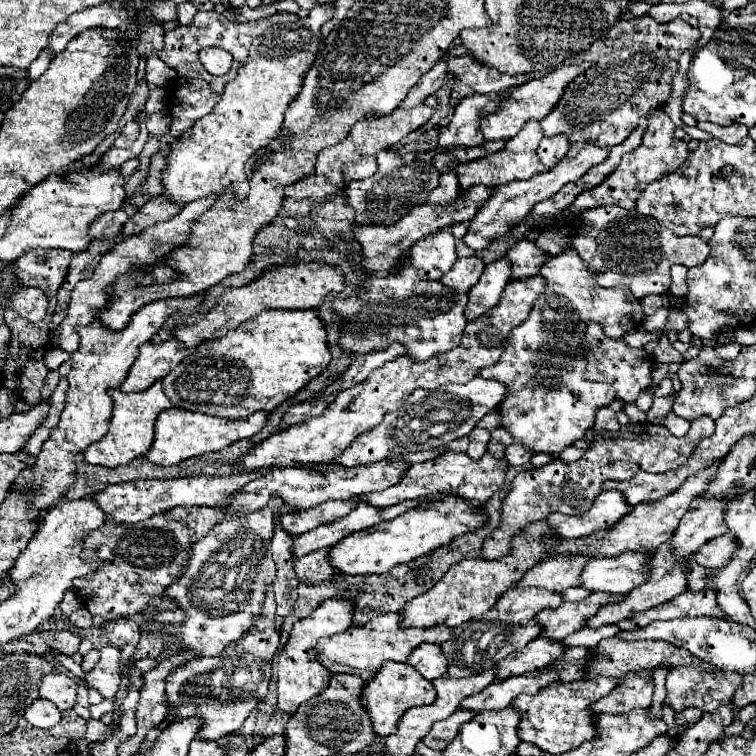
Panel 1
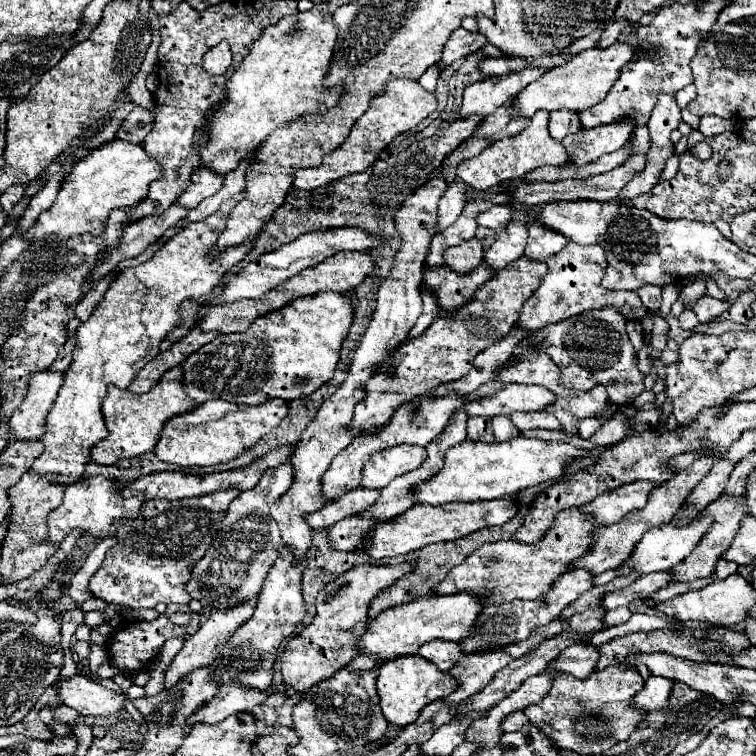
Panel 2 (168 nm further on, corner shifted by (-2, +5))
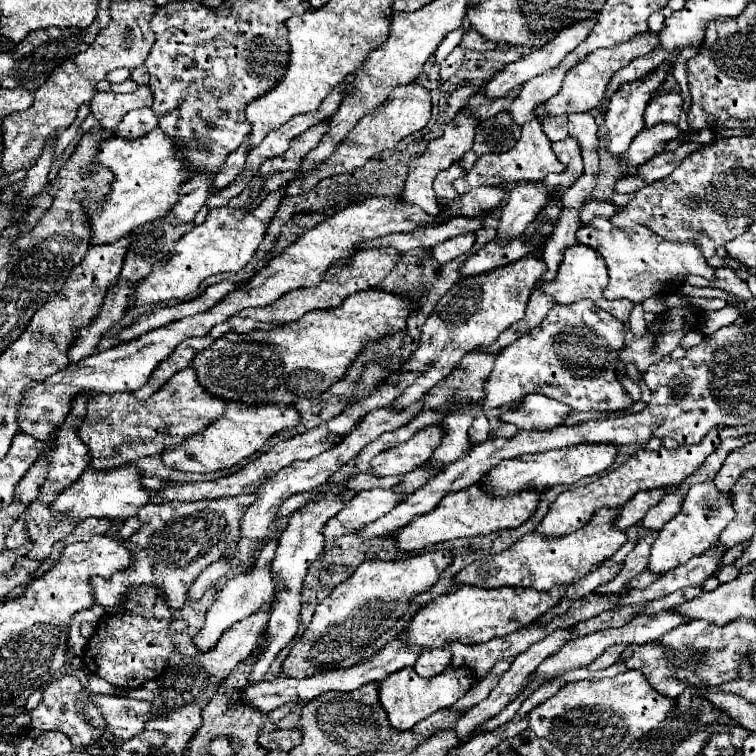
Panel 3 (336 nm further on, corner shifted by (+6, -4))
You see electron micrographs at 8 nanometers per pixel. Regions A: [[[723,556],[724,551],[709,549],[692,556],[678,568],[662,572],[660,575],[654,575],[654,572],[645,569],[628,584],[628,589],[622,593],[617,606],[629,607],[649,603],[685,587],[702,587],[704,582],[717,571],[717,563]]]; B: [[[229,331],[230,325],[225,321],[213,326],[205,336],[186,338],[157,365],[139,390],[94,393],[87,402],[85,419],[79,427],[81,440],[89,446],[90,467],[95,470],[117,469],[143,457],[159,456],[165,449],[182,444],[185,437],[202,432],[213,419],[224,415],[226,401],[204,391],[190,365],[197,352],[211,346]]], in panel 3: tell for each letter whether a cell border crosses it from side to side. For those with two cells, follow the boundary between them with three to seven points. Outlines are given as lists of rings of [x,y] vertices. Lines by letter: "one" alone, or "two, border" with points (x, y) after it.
A: two, border (658, 575), (655, 580), (645, 587), (630, 587), (628, 589)
B: two, border (189, 367), (177, 371), (144, 400), (138, 399), (130, 393)

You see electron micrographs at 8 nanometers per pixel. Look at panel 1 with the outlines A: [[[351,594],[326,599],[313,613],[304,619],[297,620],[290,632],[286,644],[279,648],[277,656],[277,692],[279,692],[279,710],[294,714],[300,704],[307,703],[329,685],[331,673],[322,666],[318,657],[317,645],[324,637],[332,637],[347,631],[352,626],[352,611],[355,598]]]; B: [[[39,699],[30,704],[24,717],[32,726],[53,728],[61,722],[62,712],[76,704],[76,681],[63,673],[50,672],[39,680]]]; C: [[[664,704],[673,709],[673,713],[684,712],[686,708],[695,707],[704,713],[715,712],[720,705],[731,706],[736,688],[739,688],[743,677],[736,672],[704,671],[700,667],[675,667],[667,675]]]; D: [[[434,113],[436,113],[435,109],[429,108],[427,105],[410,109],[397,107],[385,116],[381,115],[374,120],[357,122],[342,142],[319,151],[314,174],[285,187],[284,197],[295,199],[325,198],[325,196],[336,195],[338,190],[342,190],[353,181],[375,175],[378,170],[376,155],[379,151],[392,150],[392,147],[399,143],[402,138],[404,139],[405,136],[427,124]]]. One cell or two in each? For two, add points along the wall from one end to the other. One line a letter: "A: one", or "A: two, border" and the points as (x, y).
A: one
B: two, border (39, 697), (49, 700), (61, 712)
C: one
D: one

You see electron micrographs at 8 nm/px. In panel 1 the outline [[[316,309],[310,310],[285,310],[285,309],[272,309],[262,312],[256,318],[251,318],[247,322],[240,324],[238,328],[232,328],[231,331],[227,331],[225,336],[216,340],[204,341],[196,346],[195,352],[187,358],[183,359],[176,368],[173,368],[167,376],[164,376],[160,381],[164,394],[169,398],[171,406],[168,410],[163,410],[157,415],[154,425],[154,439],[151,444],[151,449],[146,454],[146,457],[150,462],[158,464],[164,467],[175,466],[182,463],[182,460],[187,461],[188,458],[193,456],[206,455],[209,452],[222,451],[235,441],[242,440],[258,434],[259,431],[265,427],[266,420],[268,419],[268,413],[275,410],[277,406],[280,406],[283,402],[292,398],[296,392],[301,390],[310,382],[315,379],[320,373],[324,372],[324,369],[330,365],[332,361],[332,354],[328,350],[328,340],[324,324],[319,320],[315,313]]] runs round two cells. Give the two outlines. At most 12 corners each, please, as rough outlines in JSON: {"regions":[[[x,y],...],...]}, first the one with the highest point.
{"regions":[[[266,310],[160,380],[171,406],[271,413],[332,361],[315,310]],[[170,406],[150,462],[175,466],[258,434],[268,412],[227,419]]]}

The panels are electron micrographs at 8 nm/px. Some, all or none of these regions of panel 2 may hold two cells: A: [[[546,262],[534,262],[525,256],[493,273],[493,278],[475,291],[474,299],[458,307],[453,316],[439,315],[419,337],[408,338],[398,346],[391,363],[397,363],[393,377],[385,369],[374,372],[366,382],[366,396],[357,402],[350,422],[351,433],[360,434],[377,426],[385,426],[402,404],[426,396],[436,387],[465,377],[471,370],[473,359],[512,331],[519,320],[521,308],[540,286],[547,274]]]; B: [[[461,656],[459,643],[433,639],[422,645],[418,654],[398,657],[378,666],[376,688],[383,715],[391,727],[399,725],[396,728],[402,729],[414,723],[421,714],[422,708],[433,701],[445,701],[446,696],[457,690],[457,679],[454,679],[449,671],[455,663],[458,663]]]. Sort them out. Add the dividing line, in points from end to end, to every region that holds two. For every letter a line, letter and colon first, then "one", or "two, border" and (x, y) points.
A: one
B: two, border (417, 654), (429, 660), (439, 670), (448, 672)

